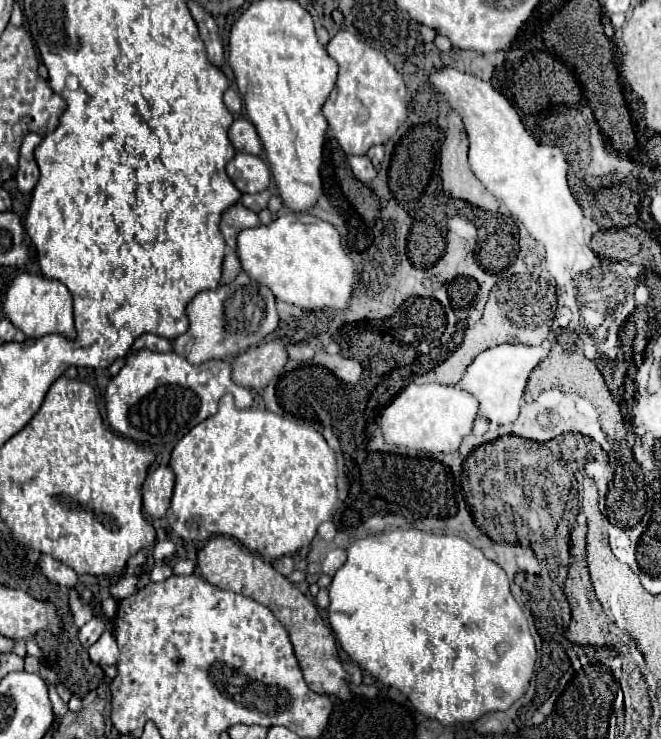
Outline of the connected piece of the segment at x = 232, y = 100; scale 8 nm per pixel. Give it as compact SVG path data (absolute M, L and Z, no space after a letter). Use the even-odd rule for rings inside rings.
M228 89L228 91L224 93L224 103L226 103L226 107L228 107L230 113L240 113L240 109L242 109L242 99L240 99L240 95L238 95L236 91L232 91L232 89Z

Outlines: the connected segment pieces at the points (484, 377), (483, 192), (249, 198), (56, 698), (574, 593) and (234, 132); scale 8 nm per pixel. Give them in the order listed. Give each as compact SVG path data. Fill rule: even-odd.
M542 343L536 347L498 345L492 349L486 349L480 355L476 355L476 359L466 367L466 373L460 379L460 387L478 399L480 403L478 415L482 415L488 423L494 423L494 425L512 423L518 417L528 375L548 355L548 351L550 351L548 343Z
M458 113L448 115L446 137L444 137L442 147L440 147L440 177L442 177L442 189L448 197L468 201L468 203L472 203L476 207L482 207L486 211L492 211L492 213L498 211L496 197L470 171L470 165L468 165L468 137L466 137L466 131L464 131L464 125L462 125L462 119L458 117Z
M266 189L266 191L256 193L256 195L244 195L244 197L242 197L242 201L244 201L244 205L246 205L248 209L254 209L254 211L258 213L260 209L264 209L264 207L266 207L266 203L268 203L270 195L272 195L272 193Z
M50 685L50 701L52 701L52 705L54 705L54 715L56 715L58 719L62 719L62 715L68 711L68 707L62 703L62 699L60 699L60 695L56 693L56 687L54 687L54 685Z
M578 525L572 531L572 541L570 541L570 567L568 567L568 581L564 587L566 599L570 603L571 621L568 627L568 641L578 643L578 645L602 645L604 635L622 635L622 631L602 613L602 607L594 595L592 581L586 569L586 525Z
M236 119L228 129L228 139L236 151L250 153L250 155L260 155L262 151L258 133L248 119Z

